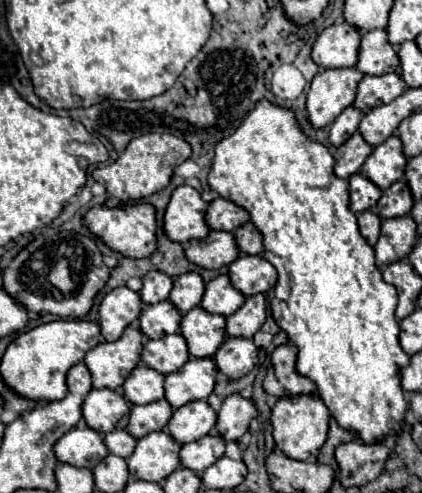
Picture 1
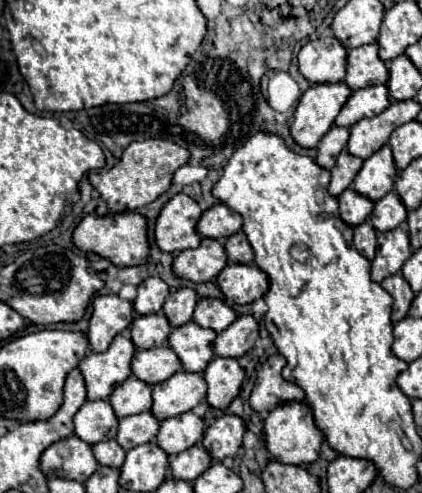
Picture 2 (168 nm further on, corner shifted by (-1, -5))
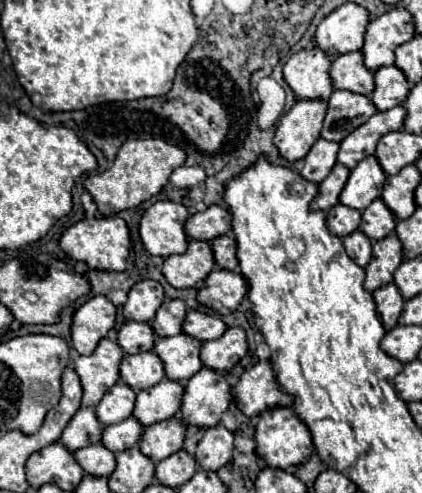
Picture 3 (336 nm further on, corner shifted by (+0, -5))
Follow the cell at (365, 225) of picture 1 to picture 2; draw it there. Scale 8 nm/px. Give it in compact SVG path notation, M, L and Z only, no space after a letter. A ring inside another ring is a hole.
M361 223L353 229L353 243L355 243L355 249L367 257L369 261L375 257L375 251L377 251L377 235L375 235L375 229L369 225L369 223Z

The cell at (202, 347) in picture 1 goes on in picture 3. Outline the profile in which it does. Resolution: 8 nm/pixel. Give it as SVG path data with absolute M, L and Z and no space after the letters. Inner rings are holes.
M178 333L172 337L158 337L154 351L164 361L166 377L186 383L194 373L202 369L200 347L202 343L196 337Z

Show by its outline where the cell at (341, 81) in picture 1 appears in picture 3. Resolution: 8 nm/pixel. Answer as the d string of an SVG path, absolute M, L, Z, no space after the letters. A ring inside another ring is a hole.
M302 99L296 101L294 107L280 117L274 143L282 157L286 157L288 161L306 157L310 147L320 137L326 109L326 99Z

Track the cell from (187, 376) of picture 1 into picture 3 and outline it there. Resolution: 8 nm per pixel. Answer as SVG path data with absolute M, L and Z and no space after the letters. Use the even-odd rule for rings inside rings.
M164 379L150 389L142 389L136 397L134 417L142 425L154 425L158 421L170 419L180 413L184 397L184 385L172 379Z

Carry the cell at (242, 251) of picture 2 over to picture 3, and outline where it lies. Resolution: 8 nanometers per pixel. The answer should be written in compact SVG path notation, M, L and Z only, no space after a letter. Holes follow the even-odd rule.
M226 233L222 237L216 237L210 241L212 251L214 251L214 259L222 269L234 271L238 269L238 259L236 259L236 239L232 233Z

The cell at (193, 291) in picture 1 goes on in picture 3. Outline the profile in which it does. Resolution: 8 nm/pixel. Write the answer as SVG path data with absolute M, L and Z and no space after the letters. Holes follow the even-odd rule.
M166 299L154 321L152 321L152 329L156 331L156 335L160 337L170 337L170 335L178 335L182 331L182 321L186 317L186 303L182 299Z

